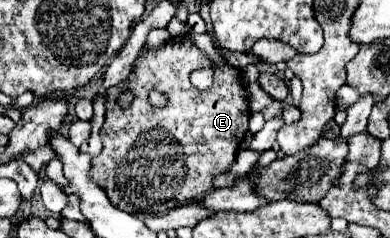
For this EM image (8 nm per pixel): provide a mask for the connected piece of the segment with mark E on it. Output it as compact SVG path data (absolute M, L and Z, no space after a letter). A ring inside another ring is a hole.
M190 35L172 37L160 49L154 49L154 51L144 49L144 53L146 55L134 61L134 67L128 79L108 89L106 115L104 115L106 121L100 131L104 147L102 147L102 153L92 161L92 169L90 169L92 181L96 181L98 185L106 189L112 205L136 217L162 215L178 205L186 205L186 201L202 199L212 189L212 179L230 169L240 149L240 143L244 135L248 133L248 119L250 119L248 93L246 93L246 81L242 77L242 71L228 63L218 67L208 57L208 53L200 51L194 45ZM204 67L214 69L214 85L206 91L198 91L190 83L190 73ZM124 89L132 89L136 95L136 101L132 103L130 109L122 109L118 105L118 95ZM152 89L158 89L168 95L170 99L168 107L154 109L148 103L148 93Z

